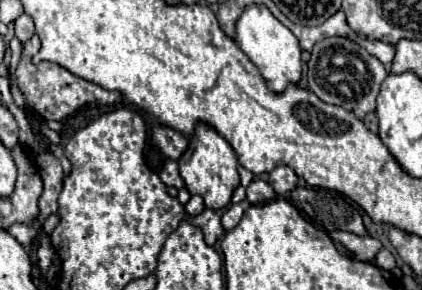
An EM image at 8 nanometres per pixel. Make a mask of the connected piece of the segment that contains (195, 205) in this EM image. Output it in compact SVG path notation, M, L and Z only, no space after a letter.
M194 195L194 197L190 197L190 201L186 203L186 215L188 217L196 217L196 215L200 215L202 211L204 211L204 201L202 201L202 197L198 197L198 195Z

